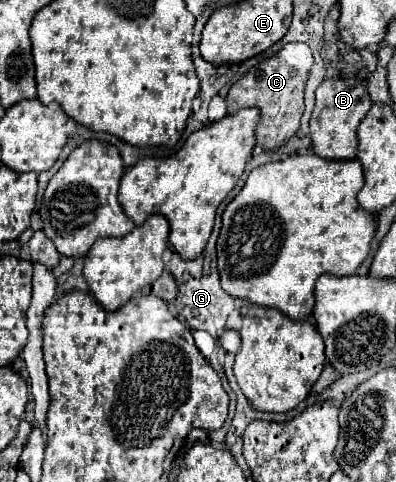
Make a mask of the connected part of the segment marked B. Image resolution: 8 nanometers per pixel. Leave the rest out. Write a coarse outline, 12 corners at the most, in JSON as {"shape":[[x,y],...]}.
{"shape":[[358,78],[326,80],[310,118],[312,152],[356,158],[372,108]]}

